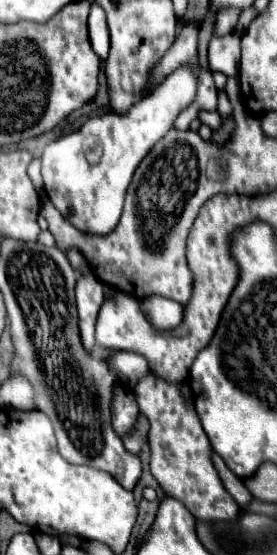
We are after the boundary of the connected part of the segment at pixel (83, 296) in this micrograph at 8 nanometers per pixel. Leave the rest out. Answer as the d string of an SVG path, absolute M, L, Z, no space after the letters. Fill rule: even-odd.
M90 273L88 277L80 277L75 287L76 303L78 303L78 317L80 317L80 335L86 351L92 351L94 341L94 325L104 301L102 283L96 283L96 277Z

